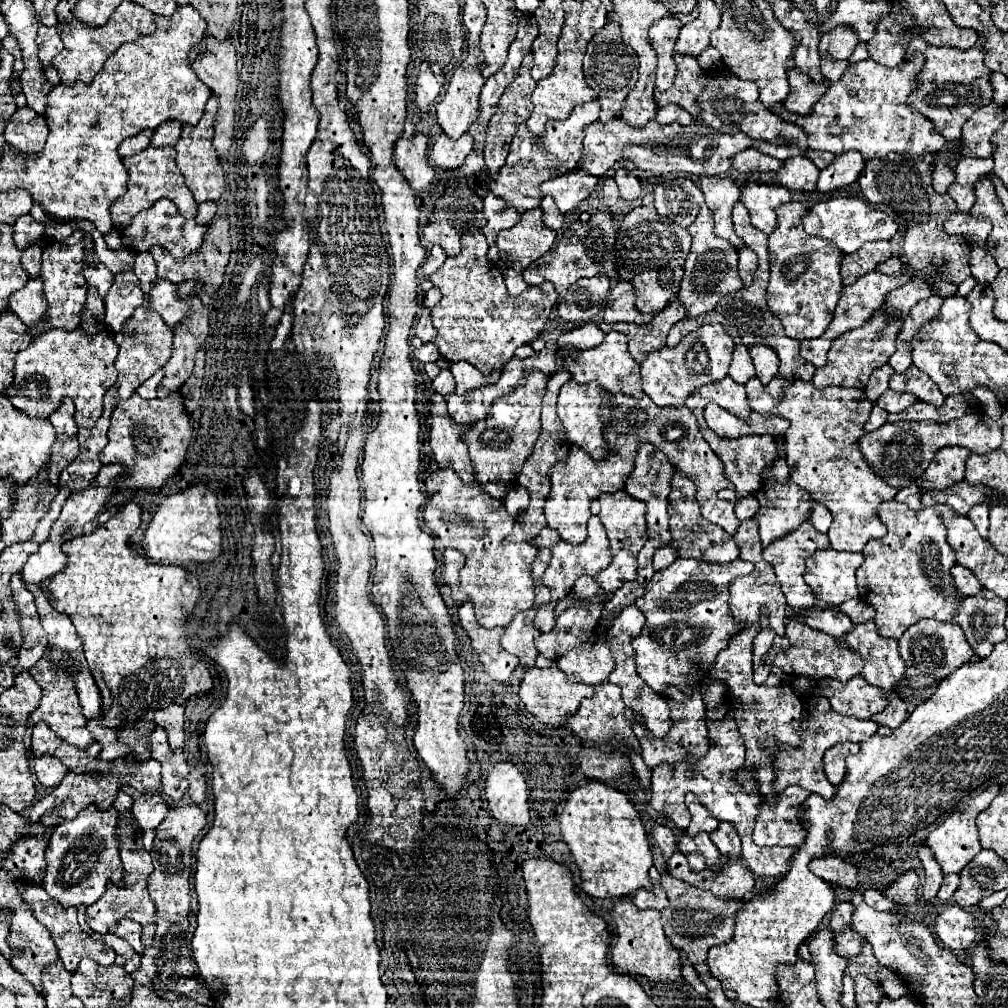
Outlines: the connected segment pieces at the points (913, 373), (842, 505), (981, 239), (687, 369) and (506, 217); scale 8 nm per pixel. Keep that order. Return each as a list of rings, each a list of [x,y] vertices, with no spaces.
[[[914,364],[906,372],[894,374],[890,378],[890,388],[896,392],[910,392],[918,400],[934,404],[934,406],[942,406],[946,400],[946,396],[936,388],[936,384]]]
[[[776,376],[766,386],[756,378],[748,380],[746,396],[754,412],[764,416],[778,414],[792,422],[786,430],[786,460],[790,478],[800,488],[808,490],[812,498],[824,504],[834,516],[828,530],[832,548],[862,552],[868,540],[884,536],[886,528],[876,518],[876,508],[880,502],[892,500],[898,490],[884,484],[884,480],[872,472],[858,448],[858,440],[864,436],[864,424],[874,406],[866,394],[858,388],[842,386],[818,390],[812,382],[796,380],[790,384]]]
[[[954,210],[942,224],[946,234],[954,234],[954,236],[962,236],[966,238],[968,244],[978,244],[978,246],[986,246],[990,230],[992,230],[992,222],[990,220],[980,220],[974,218],[970,212],[960,212]]]
[[[704,324],[698,330],[686,334],[678,346],[662,348],[646,356],[642,362],[642,390],[652,398],[656,406],[682,406],[692,388],[700,388],[708,382],[722,380],[728,374],[734,340],[720,324]]]
[[[486,198],[484,200],[484,216],[488,222],[482,228],[482,234],[486,236],[488,244],[496,242],[496,236],[500,230],[512,228],[516,222],[520,222],[520,214],[516,212],[516,208],[506,204],[500,198]]]

